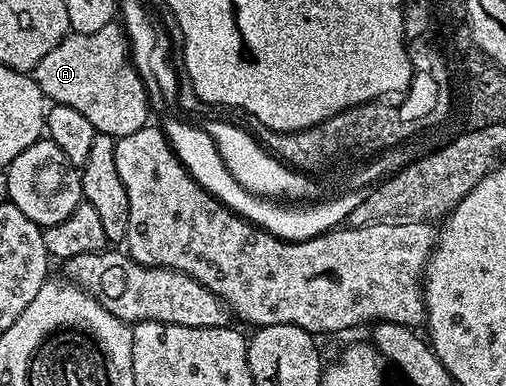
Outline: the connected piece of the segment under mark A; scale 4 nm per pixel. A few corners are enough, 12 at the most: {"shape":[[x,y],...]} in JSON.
{"shape":[[117,21],[34,66],[43,98],[116,140],[152,113]]}

